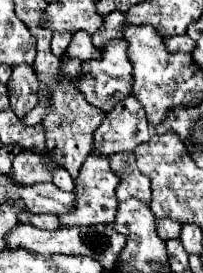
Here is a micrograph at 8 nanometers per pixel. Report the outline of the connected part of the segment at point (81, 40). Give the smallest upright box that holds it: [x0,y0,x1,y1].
[65,30,101,60]

